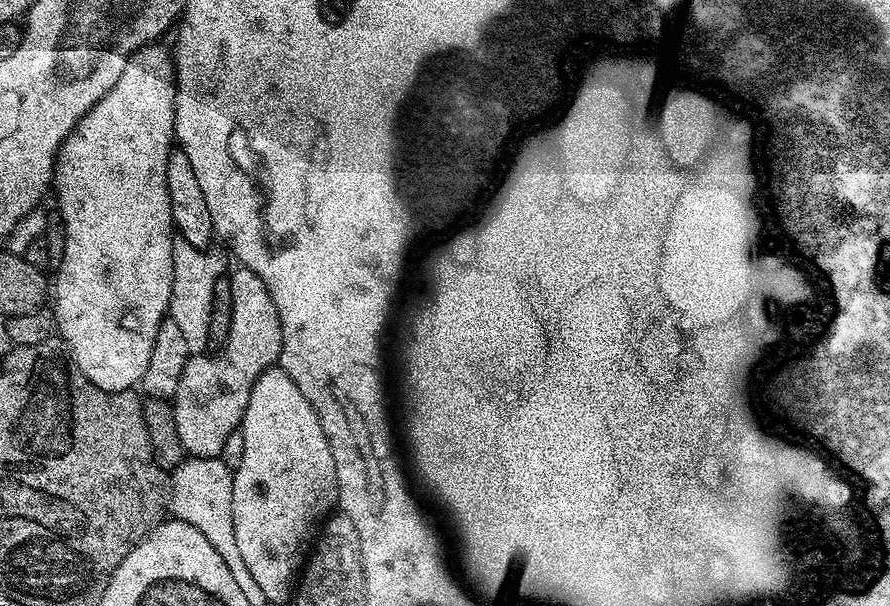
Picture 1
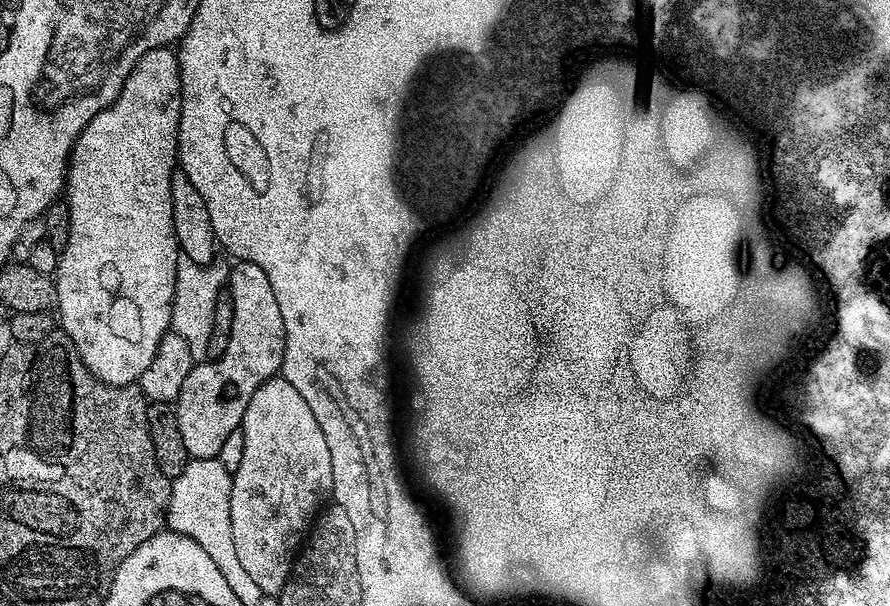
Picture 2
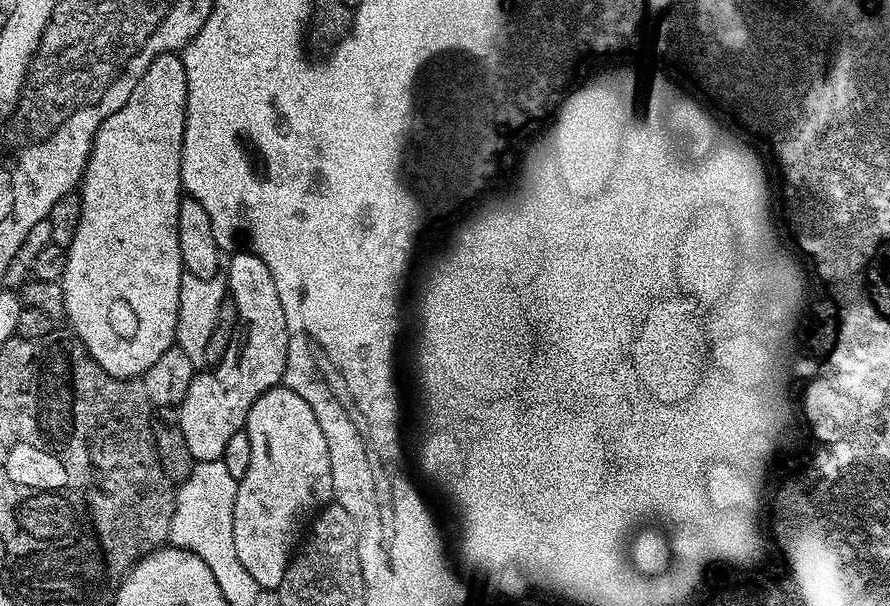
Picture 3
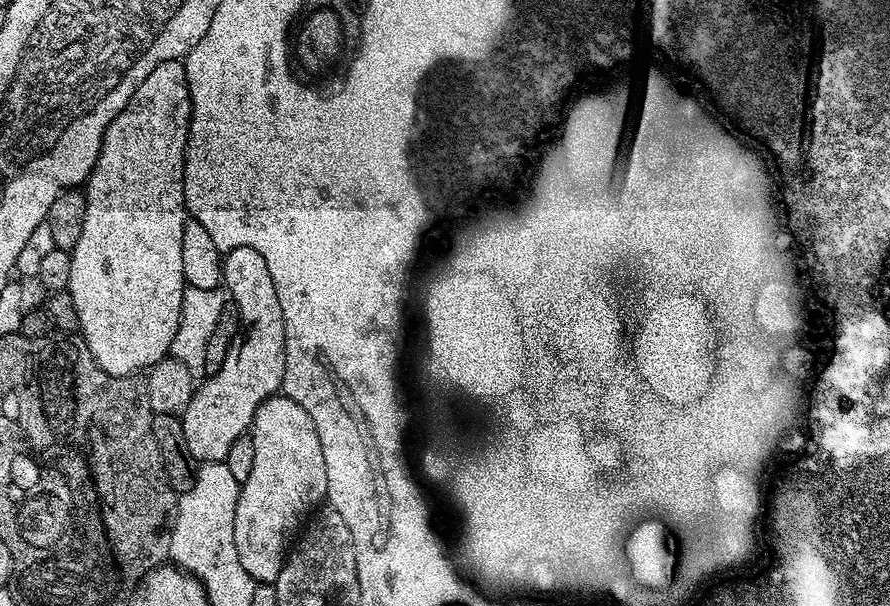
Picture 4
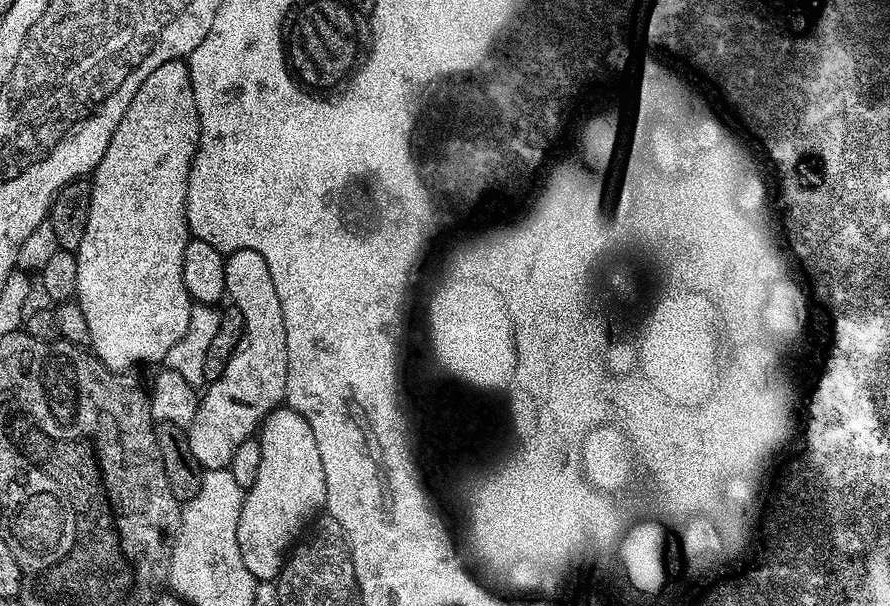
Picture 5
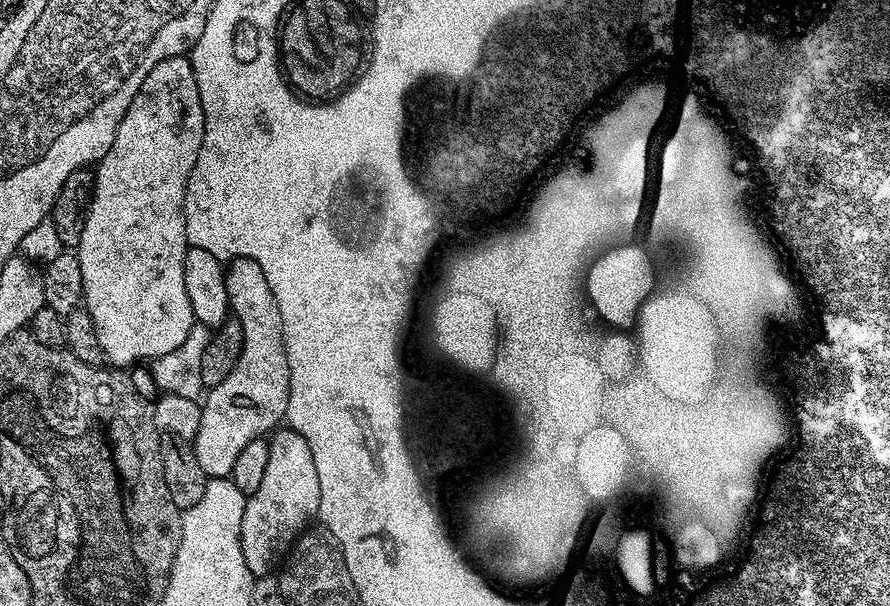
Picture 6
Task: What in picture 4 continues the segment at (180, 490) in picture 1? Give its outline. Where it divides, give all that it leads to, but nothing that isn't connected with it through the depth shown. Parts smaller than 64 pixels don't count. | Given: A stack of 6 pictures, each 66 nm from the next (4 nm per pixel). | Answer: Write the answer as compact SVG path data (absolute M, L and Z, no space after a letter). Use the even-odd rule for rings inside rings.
M223 461L203 463L196 471L194 486L179 493L176 502L176 521L168 551L171 563L194 577L199 577L200 572L212 572L206 579L209 589L220 584L216 572L240 572L238 550L234 546L234 514L238 510L240 485Z

